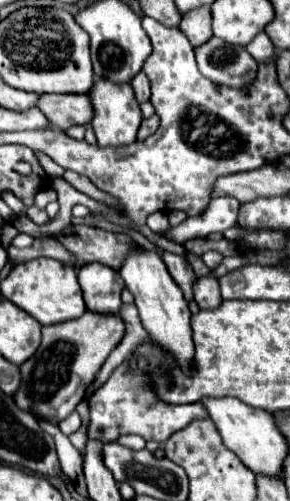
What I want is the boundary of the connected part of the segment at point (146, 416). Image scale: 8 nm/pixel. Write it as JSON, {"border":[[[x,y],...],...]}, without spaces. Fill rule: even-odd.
{"border":[[[128,360],[112,372],[112,376],[106,380],[102,388],[94,392],[94,396],[90,396],[88,406],[90,406],[88,438],[100,442],[116,442],[124,434],[138,434],[146,442],[148,440],[166,442],[174,432],[186,428],[192,420],[208,418],[208,412],[202,404],[174,406],[160,402],[150,386],[150,378],[144,372],[136,374],[128,372]]]}

